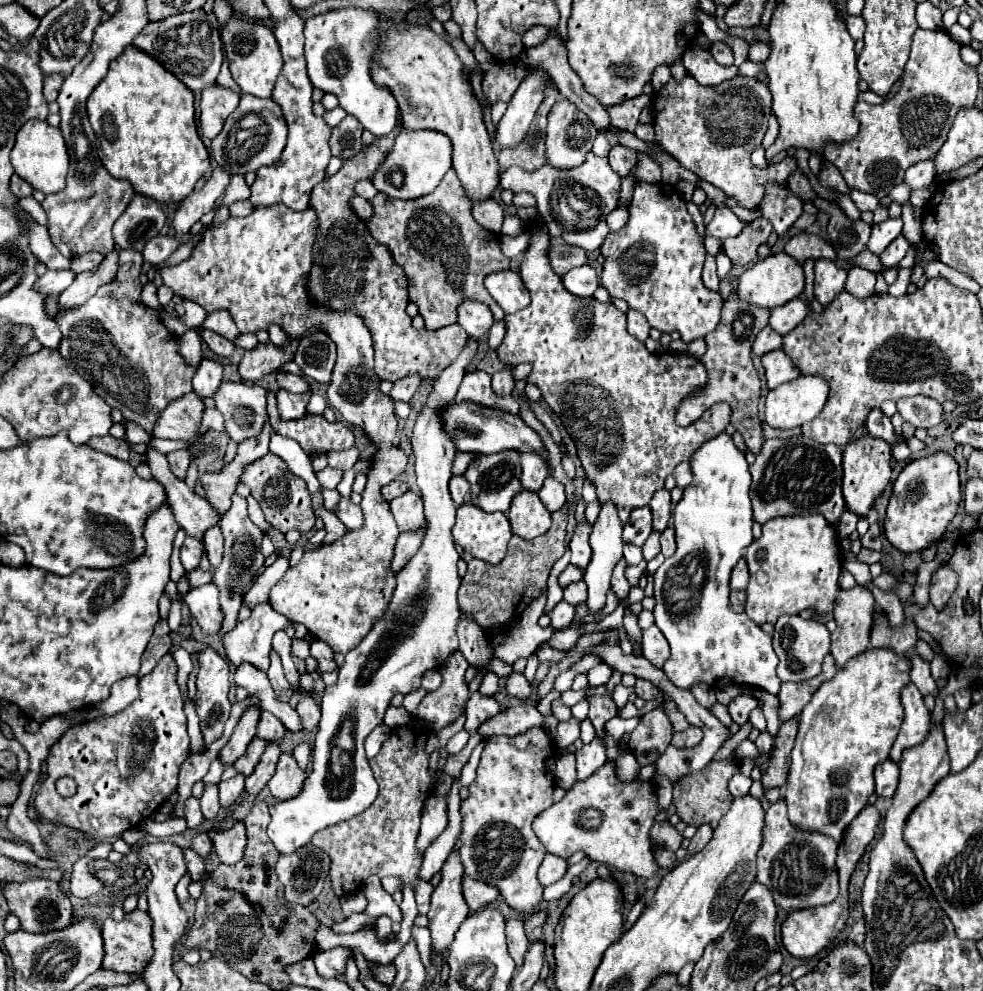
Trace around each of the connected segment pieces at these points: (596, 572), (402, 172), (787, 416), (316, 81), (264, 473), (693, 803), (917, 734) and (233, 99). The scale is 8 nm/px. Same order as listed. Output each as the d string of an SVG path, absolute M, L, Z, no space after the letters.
M606 502L600 510L596 524L590 534L592 560L586 568L584 582L588 584L588 608L600 610L610 588L610 576L616 562L622 558L622 524L616 506Z
M402 130L394 142L394 148L386 156L386 162L374 176L374 186L400 200L414 200L430 194L444 174L452 168L452 144L448 136L442 136L434 130Z
M800 376L786 382L766 396L766 422L772 428L796 428L814 420L826 400L828 384L820 376Z
M338 8L338 10L328 10L324 14L310 16L306 20L304 28L306 36L306 62L308 62L308 76L312 84L324 92L332 92L338 96L340 106L356 116L364 130L370 130L374 136L384 136L394 130L398 122L398 102L394 100L394 94L380 84L374 84L372 80L372 62L374 62L374 52L378 46L380 38L380 12L376 10L364 10L364 8Z
M266 454L258 458L256 462L246 464L246 470L242 472L240 480L252 490L252 496L260 502L260 508L266 516L266 520L280 532L288 532L290 528L298 528L300 532L310 532L314 528L316 516L312 510L312 498L306 488L306 482L292 474L282 458L276 454Z
M728 758L728 760L714 762L714 764L698 770L696 774L676 782L672 804L676 806L676 814L680 816L680 820L686 822L688 826L690 824L702 826L702 824L718 822L728 812L730 802L732 802L732 796L728 792L728 782L734 776L734 772L738 772L738 764L734 762L734 758Z
M910 682L900 692L900 696L902 696L902 706L904 706L906 716L904 716L900 734L892 746L892 752L890 752L890 758L896 762L900 762L904 748L920 744L930 730L930 712L924 706L924 700L922 700L922 694L918 692L918 688Z
M218 82L210 84L210 88L204 88L200 98L202 136L208 140L218 136L218 132L224 126L224 120L234 112L238 102L240 102L240 96L234 90L220 86Z

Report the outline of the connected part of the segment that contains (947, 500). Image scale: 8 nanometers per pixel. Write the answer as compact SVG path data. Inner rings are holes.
M932 452L930 456L912 460L904 466L894 482L894 492L888 502L888 512L884 520L884 530L888 542L900 552L920 552L932 542L940 540L956 516L958 504L962 500L958 462L946 452Z

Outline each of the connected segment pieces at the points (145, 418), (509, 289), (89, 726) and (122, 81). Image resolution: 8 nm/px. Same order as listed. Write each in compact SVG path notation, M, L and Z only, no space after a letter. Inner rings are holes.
M120 250L116 280L102 286L80 308L60 310L54 320L62 332L60 356L94 386L106 404L118 408L128 422L136 422L152 436L152 428L170 400L192 390L194 368L184 364L178 352L178 340L166 330L158 312L142 304L142 264L142 252Z
M502 270L486 276L486 288L490 296L500 304L506 314L514 314L530 304L530 294L526 292L520 274L512 270Z
M168 652L150 674L140 678L140 696L130 706L126 706L114 716L102 716L98 720L68 728L68 732L64 732L62 738L52 744L46 758L48 778L40 786L34 800L40 820L60 822L70 828L82 830L84 834L88 834L88 838L102 840L134 828L142 820L150 818L164 800L168 800L168 796L176 790L180 766L190 756L190 738L186 732L186 714L182 704L182 692L176 682L176 672L176 660ZM62 776L70 776L78 784L78 790L72 798L62 798L56 792L54 784Z
M126 46L122 56L110 62L104 80L94 88L88 98L88 118L96 132L100 160L114 178L124 178L132 184L134 192L148 196L156 202L182 202L194 190L196 182L208 172L210 158L204 142L198 136L194 120L194 94L174 74L166 72L158 60Z

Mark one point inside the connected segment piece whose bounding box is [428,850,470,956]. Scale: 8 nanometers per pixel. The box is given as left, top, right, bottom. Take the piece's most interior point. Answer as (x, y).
(447, 910)

